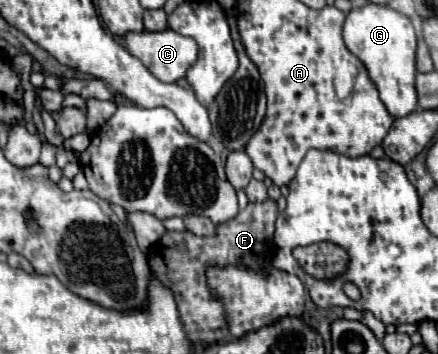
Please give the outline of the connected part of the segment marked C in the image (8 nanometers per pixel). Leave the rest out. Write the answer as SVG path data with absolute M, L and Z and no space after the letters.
M141 31L141 33L125 33L125 45L129 53L133 53L159 81L175 83L185 77L189 65L193 65L197 57L197 43L191 37L179 35L175 31Z

